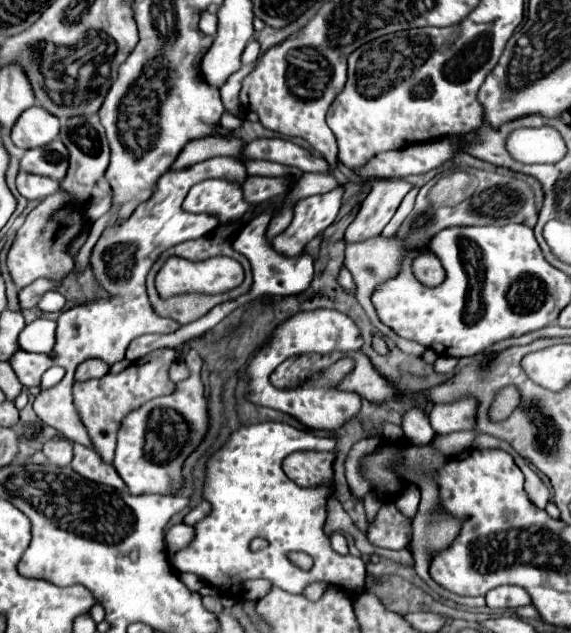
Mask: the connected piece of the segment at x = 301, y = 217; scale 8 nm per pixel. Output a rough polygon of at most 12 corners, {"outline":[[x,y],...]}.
{"outline":[[343,187],[297,201],[273,249],[301,255],[339,215]]}

